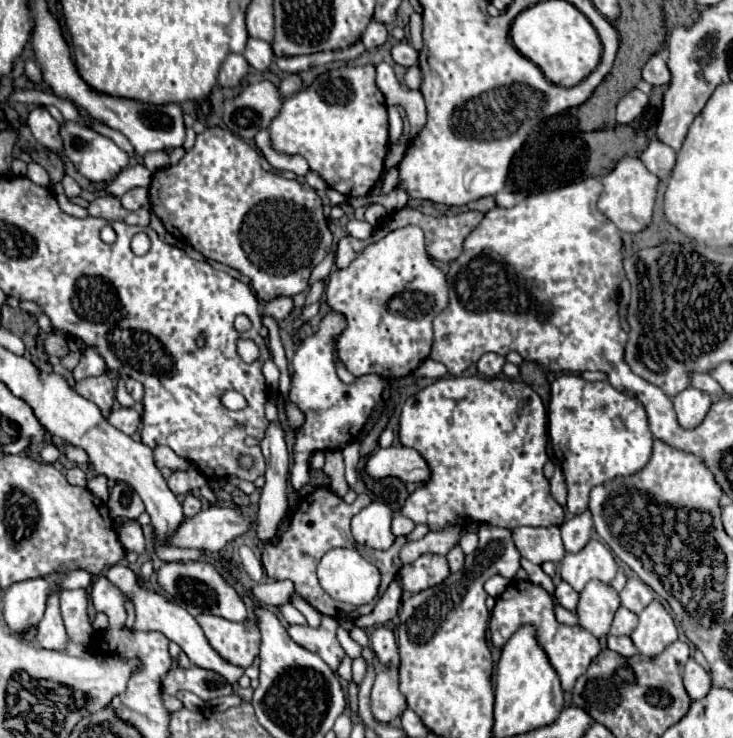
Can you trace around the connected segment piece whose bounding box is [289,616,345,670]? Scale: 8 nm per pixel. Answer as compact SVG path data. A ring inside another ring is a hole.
M323 616L321 626L319 628L311 628L311 626L289 626L289 636L303 648L307 648L309 652L315 652L317 656L321 656L327 666L331 670L337 670L341 660L345 658L345 652L341 648L341 644L337 642L337 620Z

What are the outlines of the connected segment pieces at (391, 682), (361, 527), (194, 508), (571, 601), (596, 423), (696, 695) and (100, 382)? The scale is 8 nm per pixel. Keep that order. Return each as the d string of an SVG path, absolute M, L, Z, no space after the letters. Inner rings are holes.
M383 668L371 690L371 710L379 722L391 722L407 710L407 700L399 690L399 670Z
M371 502L351 520L353 538L359 544L365 544L375 550L389 550L395 542L391 532L391 514L393 510L381 502Z
M193 494L185 496L185 500L183 500L183 512L185 512L187 518L193 518L197 512L201 512L201 508L203 508L203 504L201 504L199 498L195 498Z
M559 582L559 584L557 584L557 588L555 588L555 598L557 598L557 602L559 602L563 608L567 608L569 612L575 612L579 594L577 594L567 582Z
M563 374L551 384L549 436L567 482L567 508L571 514L587 510L591 488L615 476L631 476L651 458L653 436L643 404L615 390L609 382L587 382L573 374Z
M689 658L689 662L685 664L683 684L685 684L685 690L691 700L699 700L699 698L707 696L707 692L711 690L709 674L693 658Z
M107 374L101 376L89 376L79 382L75 382L73 390L81 394L83 398L91 400L93 404L99 406L101 412L109 412L115 402L115 386Z

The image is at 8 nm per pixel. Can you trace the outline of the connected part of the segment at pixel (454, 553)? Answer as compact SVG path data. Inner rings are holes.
M455 546L455 548L447 554L447 562L449 562L449 570L451 570L451 572L457 572L457 570L463 568L465 556L463 556L463 552L461 552L459 546Z

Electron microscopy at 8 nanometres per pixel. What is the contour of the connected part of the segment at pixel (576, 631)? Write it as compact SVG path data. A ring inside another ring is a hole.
M511 580L507 590L497 598L497 604L489 618L489 632L491 632L493 646L503 648L505 642L513 636L513 632L517 632L521 626L535 628L535 638L537 638L539 646L545 650L553 670L559 674L561 688L565 692L573 690L577 678L581 674L585 674L591 660L601 652L601 642L591 632L587 632L579 626L565 626L555 620L553 600L541 586L535 586L529 580Z

